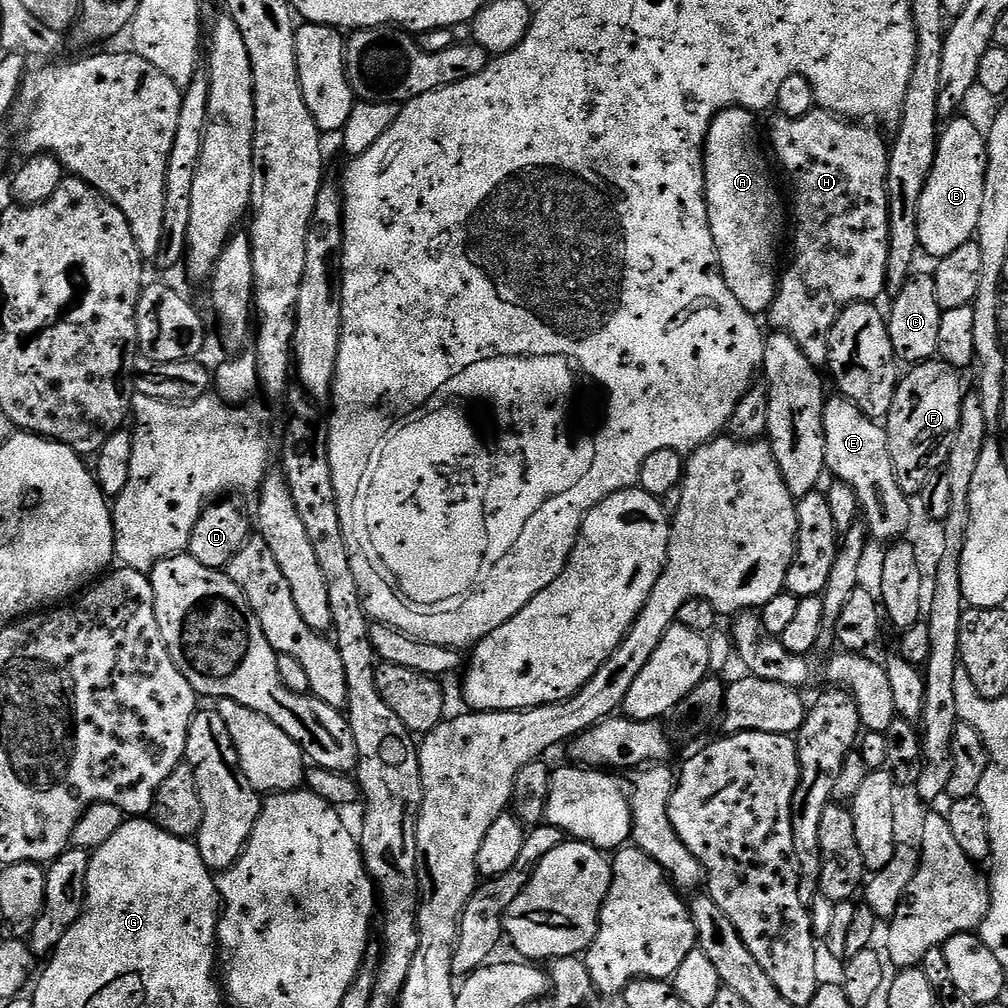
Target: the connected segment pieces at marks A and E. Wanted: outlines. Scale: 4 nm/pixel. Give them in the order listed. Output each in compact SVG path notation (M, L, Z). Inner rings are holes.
M725 108L716 115L704 143L704 197L708 200L708 221L726 286L730 286L730 294L742 302L747 312L761 314L771 309L776 297L778 269L781 267L780 235L784 232L786 208L780 205L780 192L772 181L772 172L768 169L760 136L756 133L756 120L757 113L747 108Z
M839 394L829 395L824 402L824 433L826 434L826 458L824 467L832 472L839 483L850 486L860 503L863 521L868 525L871 539L884 540L883 542L895 542L905 535L910 526L910 518L914 511L913 501L904 495L898 486L896 467L890 454L888 434L883 423L871 420L854 402L850 402L845 396Z

